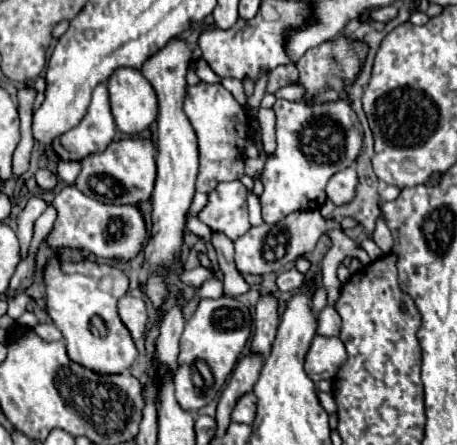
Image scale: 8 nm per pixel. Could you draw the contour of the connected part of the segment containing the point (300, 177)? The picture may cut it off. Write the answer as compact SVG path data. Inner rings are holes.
M277 99L273 105L273 111L277 115L277 151L265 161L263 169L263 195L261 195L261 209L263 209L263 221L265 223L277 223L285 219L293 211L305 211L305 209L319 209L325 203L325 185L331 175L337 171L349 167L355 163L355 159L361 153L363 145L363 135L361 135L361 125L351 109L349 103L343 99L335 103L323 103L319 107L305 105L305 103L295 103L295 101L285 101Z

